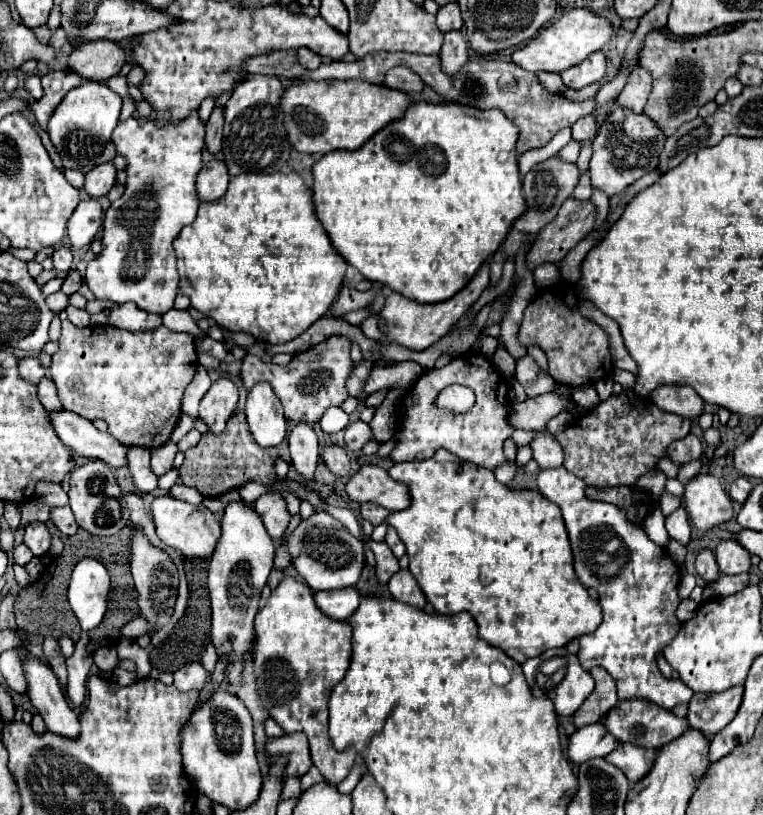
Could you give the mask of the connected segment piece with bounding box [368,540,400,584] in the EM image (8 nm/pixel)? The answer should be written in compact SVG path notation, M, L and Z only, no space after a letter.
M370 540L368 546L372 548L372 552L376 556L376 578L380 584L386 584L390 580L390 576L400 570L398 558L394 558L394 554L390 552L390 548L384 542Z

